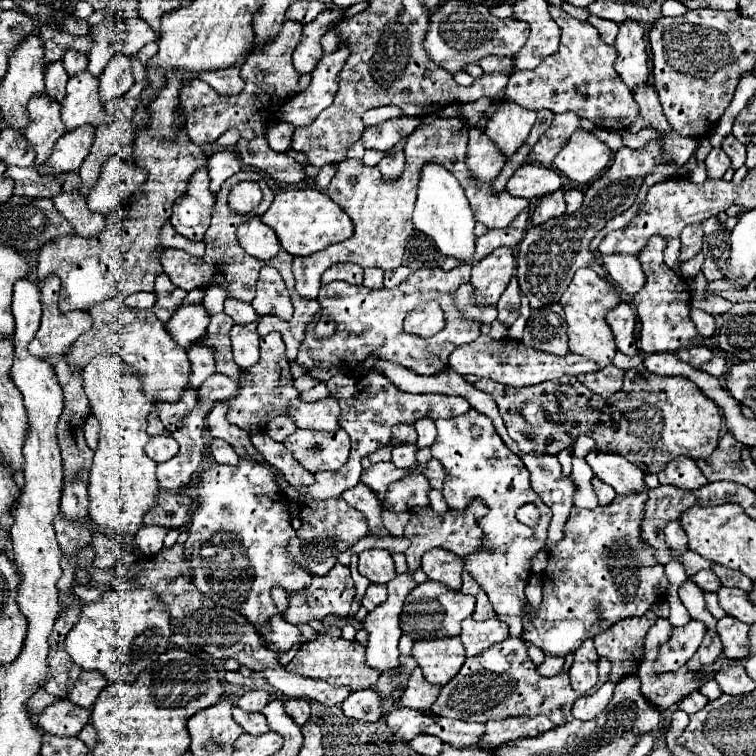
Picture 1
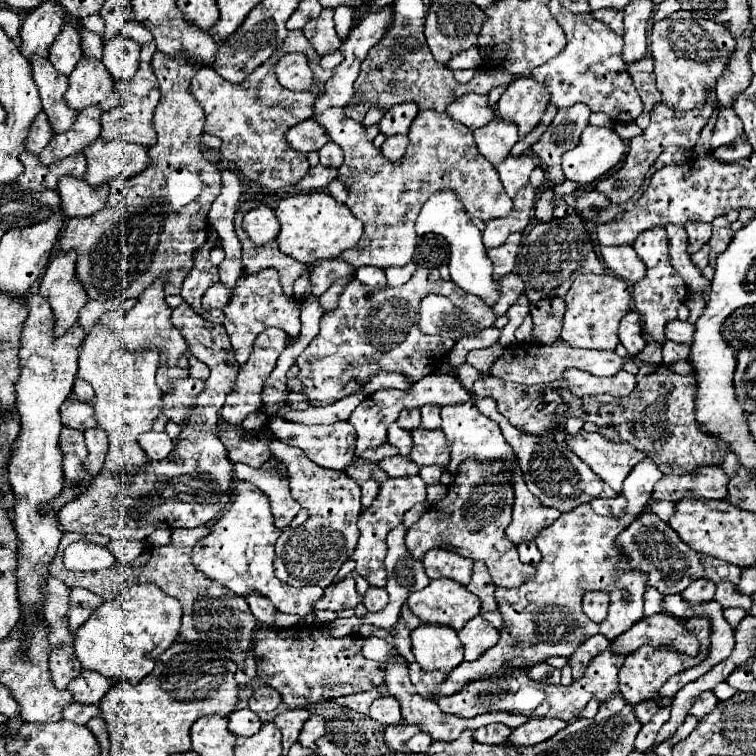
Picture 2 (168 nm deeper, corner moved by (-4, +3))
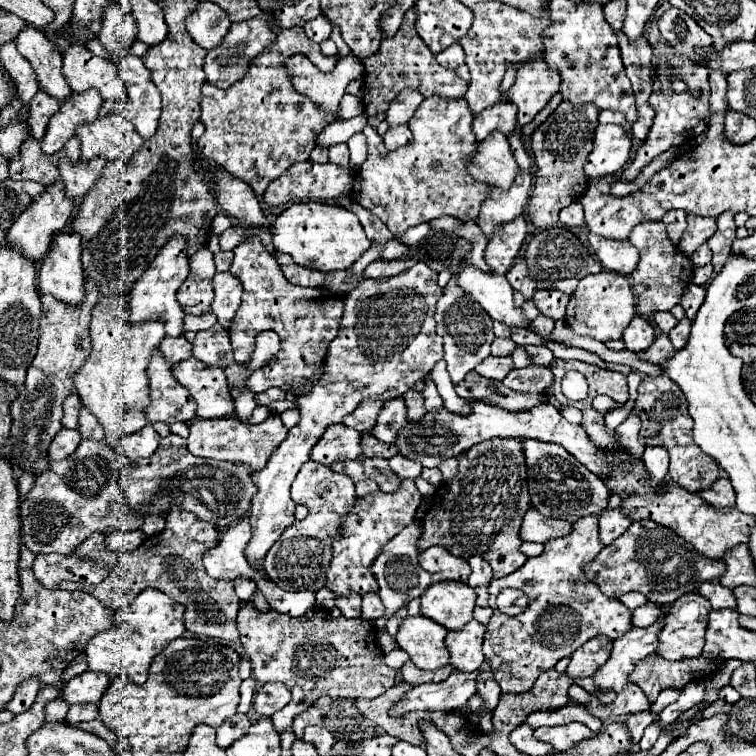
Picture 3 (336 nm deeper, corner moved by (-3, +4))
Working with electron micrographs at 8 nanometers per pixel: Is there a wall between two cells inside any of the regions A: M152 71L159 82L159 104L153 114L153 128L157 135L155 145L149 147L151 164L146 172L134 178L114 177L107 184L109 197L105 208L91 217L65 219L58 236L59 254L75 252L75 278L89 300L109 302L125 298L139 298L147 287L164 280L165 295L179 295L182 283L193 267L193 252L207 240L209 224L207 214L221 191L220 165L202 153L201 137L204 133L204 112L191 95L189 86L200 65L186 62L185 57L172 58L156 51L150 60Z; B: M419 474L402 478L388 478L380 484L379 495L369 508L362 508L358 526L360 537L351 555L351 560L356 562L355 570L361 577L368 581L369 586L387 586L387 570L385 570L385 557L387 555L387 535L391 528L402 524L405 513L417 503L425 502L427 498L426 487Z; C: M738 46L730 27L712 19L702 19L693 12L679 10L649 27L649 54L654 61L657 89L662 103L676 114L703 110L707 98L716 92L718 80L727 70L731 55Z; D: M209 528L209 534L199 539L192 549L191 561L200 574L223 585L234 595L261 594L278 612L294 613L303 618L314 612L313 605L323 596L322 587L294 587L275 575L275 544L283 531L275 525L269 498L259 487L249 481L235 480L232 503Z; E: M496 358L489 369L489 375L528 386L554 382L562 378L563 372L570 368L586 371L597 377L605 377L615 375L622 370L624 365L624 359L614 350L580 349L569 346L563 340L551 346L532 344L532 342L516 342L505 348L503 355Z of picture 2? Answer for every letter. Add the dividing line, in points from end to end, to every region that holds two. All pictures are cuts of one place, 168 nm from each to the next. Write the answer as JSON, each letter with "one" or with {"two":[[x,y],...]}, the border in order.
{"A":"one","B":"one","C":"one","D":"one","E":"one"}

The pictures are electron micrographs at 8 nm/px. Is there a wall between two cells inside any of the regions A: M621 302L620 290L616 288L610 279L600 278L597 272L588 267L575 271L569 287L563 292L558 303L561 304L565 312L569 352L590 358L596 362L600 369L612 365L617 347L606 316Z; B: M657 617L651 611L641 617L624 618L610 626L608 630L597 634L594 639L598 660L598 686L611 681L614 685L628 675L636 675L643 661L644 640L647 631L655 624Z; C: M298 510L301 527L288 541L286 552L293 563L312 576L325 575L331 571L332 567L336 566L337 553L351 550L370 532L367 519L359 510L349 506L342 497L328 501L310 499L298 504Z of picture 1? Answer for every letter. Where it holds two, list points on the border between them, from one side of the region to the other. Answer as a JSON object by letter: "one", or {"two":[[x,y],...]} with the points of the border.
{"A":"one","B":{"two":[[600,657],[605,657],[611,663],[610,680]]},"C":"one"}

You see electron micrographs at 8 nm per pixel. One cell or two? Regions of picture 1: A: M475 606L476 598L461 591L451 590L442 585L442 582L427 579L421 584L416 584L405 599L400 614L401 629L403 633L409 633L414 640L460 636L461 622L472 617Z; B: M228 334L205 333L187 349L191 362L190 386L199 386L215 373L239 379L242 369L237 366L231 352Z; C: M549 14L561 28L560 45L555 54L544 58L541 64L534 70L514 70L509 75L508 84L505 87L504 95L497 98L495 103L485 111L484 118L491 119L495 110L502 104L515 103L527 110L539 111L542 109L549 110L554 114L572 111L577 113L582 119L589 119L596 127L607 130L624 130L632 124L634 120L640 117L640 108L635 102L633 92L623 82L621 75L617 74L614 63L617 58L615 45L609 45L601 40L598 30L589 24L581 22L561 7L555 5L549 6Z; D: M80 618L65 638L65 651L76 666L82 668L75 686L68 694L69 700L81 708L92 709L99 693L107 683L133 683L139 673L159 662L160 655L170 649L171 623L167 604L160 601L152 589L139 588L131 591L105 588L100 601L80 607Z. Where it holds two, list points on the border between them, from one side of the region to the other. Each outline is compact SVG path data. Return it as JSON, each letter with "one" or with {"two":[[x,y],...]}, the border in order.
{"A":"one","B":{"two":[[197,342],[208,346],[213,351],[216,372]]},"C":"one","D":{"two":[[82,671],[98,671],[108,682]]}}

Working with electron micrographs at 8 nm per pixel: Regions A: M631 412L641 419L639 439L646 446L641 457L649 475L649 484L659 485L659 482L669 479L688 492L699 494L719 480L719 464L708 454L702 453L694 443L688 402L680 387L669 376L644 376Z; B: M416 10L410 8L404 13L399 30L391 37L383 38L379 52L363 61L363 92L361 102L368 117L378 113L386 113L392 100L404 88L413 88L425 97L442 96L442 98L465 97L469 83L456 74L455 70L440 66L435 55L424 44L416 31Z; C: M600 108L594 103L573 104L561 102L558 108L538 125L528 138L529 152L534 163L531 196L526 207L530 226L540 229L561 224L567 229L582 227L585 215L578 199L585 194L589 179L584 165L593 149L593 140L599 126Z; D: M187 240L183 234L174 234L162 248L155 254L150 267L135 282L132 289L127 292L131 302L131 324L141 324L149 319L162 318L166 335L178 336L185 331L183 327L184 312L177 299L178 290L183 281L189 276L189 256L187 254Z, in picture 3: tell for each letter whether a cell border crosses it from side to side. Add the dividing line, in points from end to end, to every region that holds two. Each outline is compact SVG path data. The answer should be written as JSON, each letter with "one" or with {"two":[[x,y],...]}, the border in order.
{"A":{"two":[[646,446],[648,444],[658,444],[667,452],[667,478]]},"B":"one","C":{"two":[[577,201],[572,201],[559,212],[559,223]]},"D":"one"}

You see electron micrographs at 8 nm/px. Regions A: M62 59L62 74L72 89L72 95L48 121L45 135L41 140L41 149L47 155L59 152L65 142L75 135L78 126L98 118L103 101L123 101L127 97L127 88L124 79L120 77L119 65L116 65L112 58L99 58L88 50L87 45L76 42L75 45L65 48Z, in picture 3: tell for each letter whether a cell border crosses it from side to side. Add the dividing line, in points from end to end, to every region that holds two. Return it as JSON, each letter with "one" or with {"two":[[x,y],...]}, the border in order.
{"A":{"two":[[72,93],[94,88],[103,100]]}}

